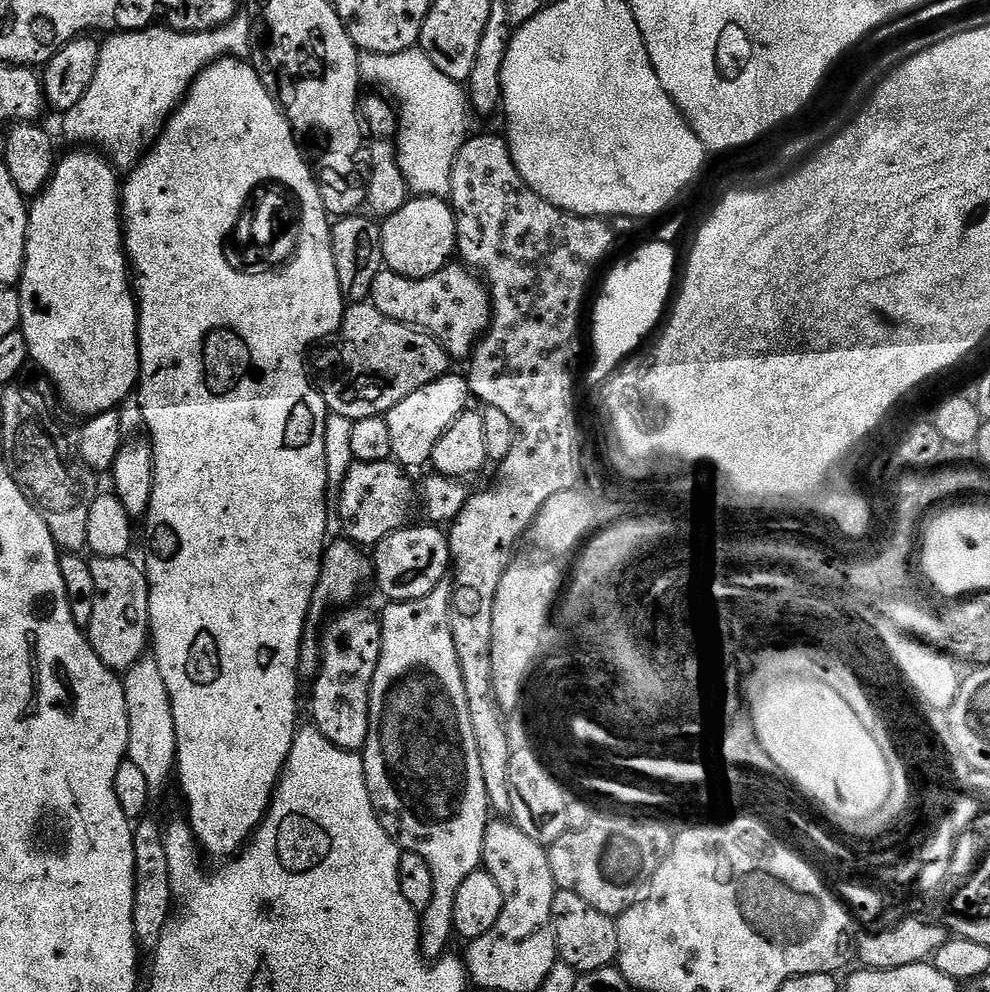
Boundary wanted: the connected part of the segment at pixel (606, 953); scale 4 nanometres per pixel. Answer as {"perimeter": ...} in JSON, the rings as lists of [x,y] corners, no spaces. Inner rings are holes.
{"perimeter":[[[557,891],[552,907],[552,929],[556,939],[557,957],[573,973],[583,974],[615,965],[618,954],[616,920],[602,914],[602,910],[594,910],[594,906],[578,898],[578,894]]]}

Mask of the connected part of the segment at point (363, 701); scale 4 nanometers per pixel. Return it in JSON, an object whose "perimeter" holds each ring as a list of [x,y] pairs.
{"perimeter":[[[348,606],[327,621],[328,629],[320,645],[320,666],[312,684],[312,720],[311,723],[334,746],[347,752],[359,753],[368,737],[368,711],[370,710],[370,686],[374,670],[378,670],[380,657],[380,620],[368,608]]]}

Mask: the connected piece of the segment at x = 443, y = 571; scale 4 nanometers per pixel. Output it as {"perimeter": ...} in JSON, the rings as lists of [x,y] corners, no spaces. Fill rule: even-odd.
{"perimeter":[[[409,526],[398,529],[394,534],[382,538],[382,542],[374,545],[370,559],[374,569],[374,584],[380,587],[380,592],[388,602],[403,602],[426,598],[434,586],[441,584],[449,575],[452,555],[445,529],[440,526],[427,526],[428,528],[415,528]]]}

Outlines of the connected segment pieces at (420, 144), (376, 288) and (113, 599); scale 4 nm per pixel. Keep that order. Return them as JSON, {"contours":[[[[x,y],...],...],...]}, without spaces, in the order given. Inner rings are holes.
{"contours":[[[[419,47],[408,48],[398,54],[363,53],[360,79],[385,88],[389,93],[384,92],[398,105],[394,149],[397,166],[404,175],[409,193],[450,197],[450,170],[454,166],[454,158],[458,158],[458,150],[462,150],[470,135],[470,105],[461,81],[446,78],[446,74],[442,74],[442,70],[438,70],[438,66],[434,66]]],[[[450,262],[438,274],[421,280],[408,280],[382,270],[374,278],[370,302],[386,318],[411,324],[433,336],[453,361],[467,361],[492,322],[492,295],[488,293],[488,285],[460,262]]],[[[98,556],[91,561],[96,593],[94,614],[90,614],[86,635],[94,654],[98,654],[104,665],[117,674],[123,674],[130,666],[134,666],[134,662],[138,662],[140,657],[145,655],[150,644],[148,578],[139,563],[131,564],[130,561],[128,556],[118,558]]]]}

